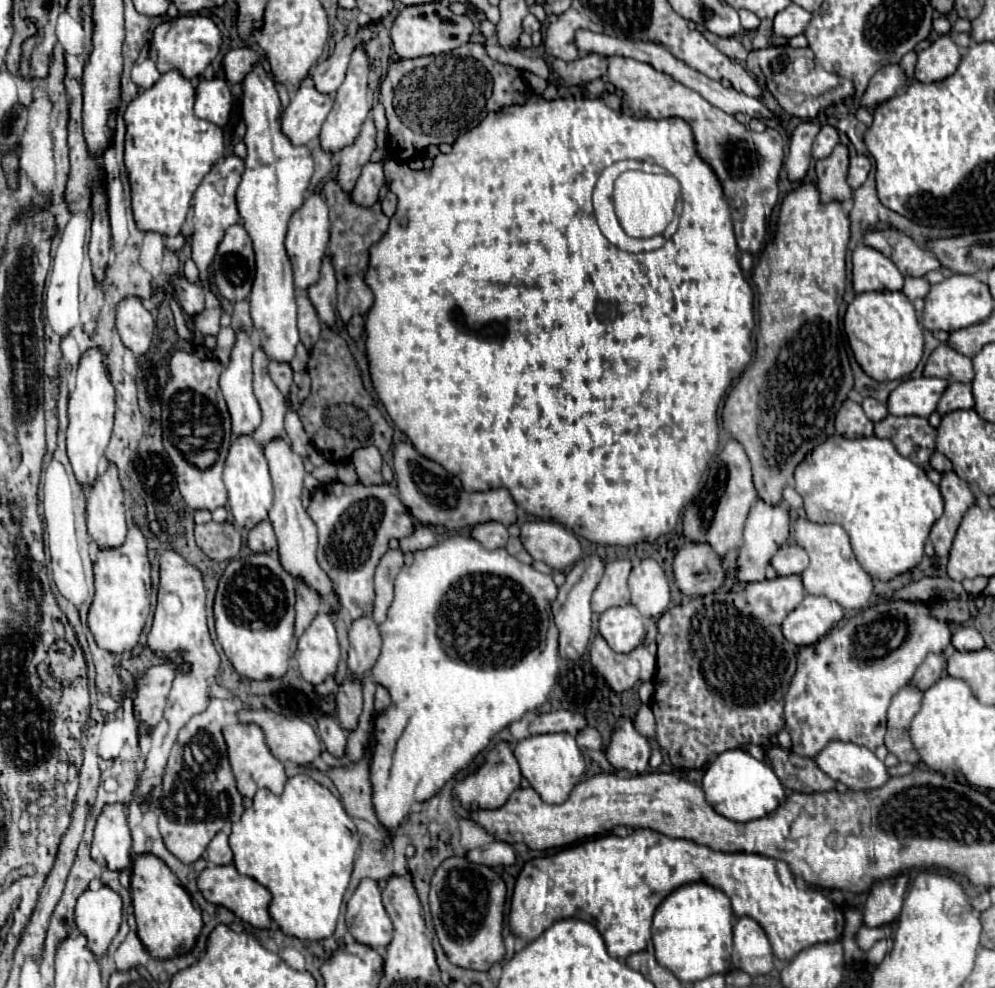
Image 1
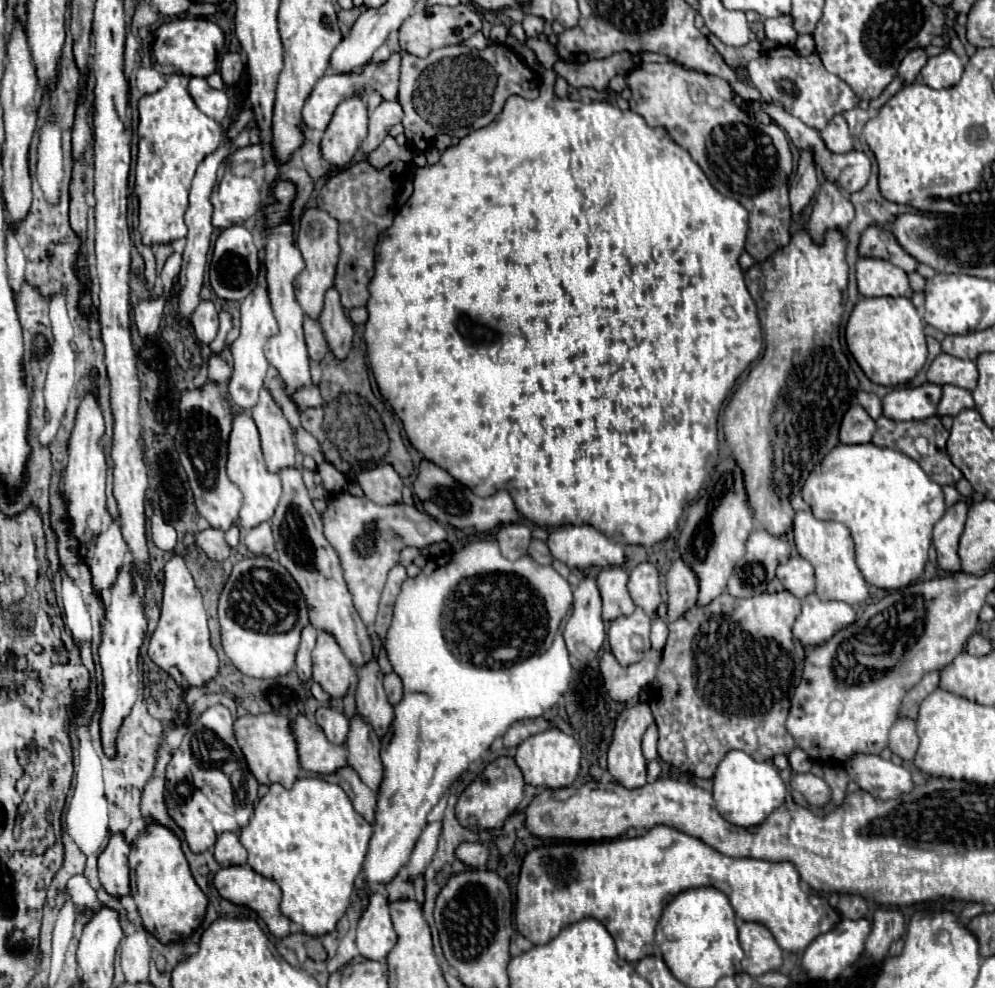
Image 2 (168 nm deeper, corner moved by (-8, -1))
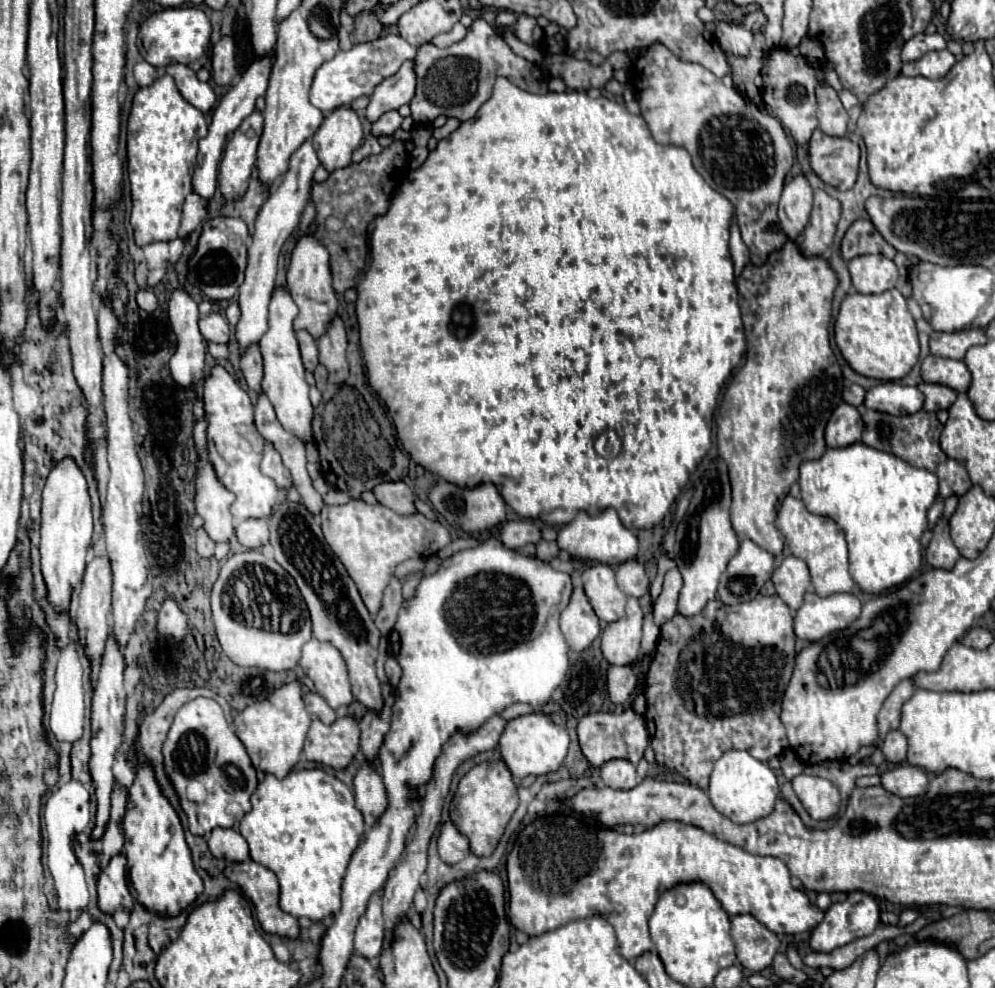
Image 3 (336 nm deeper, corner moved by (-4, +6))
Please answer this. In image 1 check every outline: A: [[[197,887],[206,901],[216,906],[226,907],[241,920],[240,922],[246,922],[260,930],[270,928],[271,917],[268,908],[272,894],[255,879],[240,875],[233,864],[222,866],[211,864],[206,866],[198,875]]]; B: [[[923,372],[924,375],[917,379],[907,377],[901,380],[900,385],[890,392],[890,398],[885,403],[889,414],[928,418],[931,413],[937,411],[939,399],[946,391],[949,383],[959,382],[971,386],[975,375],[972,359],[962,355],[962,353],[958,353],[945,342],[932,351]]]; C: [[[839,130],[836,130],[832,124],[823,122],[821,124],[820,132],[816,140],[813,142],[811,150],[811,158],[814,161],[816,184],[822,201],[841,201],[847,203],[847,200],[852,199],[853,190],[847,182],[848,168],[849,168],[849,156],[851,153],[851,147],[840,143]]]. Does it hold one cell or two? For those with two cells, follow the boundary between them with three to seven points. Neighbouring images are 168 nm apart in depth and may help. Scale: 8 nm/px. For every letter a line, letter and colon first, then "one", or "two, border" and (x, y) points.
A: one
B: two, border (923, 376), (945, 378), (949, 382)
C: two, border (838, 141), (837, 145), (828, 154), (814, 161)

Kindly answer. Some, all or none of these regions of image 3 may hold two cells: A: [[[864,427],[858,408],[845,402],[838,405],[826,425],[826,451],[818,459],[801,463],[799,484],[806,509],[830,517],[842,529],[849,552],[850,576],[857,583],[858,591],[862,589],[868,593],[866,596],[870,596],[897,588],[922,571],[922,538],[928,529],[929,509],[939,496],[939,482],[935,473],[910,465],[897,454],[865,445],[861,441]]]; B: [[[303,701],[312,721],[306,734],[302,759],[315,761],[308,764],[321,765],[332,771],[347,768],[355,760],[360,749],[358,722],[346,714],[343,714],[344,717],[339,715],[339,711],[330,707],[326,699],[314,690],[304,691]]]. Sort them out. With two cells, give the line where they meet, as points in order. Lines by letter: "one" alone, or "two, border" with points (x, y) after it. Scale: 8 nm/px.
A: two, border (860, 441), (843, 445), (827, 447)
B: two, border (338, 714), (330, 724), (325, 724), (317, 717), (312, 718)

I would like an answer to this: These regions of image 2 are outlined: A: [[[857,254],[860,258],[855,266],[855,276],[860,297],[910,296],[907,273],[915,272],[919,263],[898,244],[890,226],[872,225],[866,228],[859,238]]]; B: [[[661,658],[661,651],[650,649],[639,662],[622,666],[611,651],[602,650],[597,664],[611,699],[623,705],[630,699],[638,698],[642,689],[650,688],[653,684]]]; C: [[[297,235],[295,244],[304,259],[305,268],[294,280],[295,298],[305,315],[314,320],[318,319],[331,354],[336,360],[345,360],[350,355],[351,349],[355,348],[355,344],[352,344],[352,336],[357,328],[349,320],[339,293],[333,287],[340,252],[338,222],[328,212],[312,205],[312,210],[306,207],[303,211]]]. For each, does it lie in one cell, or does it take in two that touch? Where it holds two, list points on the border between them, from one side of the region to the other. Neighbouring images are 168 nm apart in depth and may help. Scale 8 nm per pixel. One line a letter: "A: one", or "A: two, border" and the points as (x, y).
A: two, border (860, 257), (888, 259), (907, 272)
B: one
C: two, border (332, 287), (324, 294), (323, 308), (317, 318)

